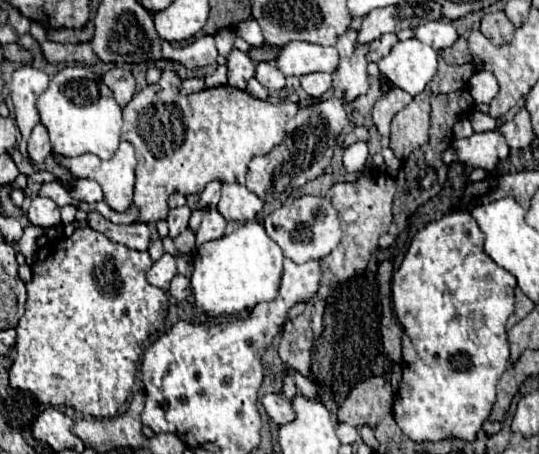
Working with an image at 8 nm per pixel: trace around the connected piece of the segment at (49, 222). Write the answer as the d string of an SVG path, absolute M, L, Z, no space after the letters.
M37 196L33 198L29 210L27 210L27 218L33 226L41 226L41 228L49 228L49 226L57 226L61 224L61 214L59 214L59 206L45 196Z

